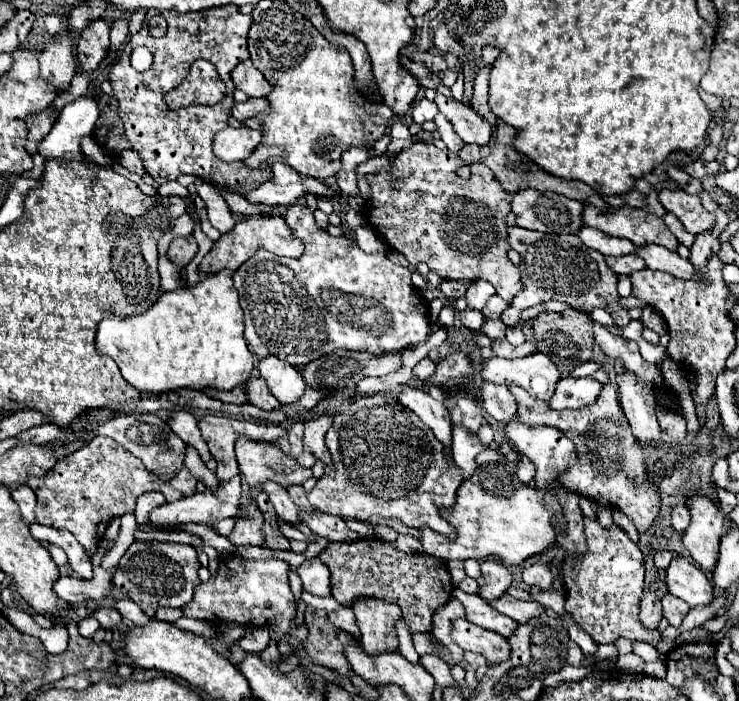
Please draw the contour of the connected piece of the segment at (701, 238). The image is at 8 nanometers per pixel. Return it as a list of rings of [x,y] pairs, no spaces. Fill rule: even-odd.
[[[711,230],[707,232],[701,232],[697,234],[695,238],[695,244],[691,246],[691,256],[689,256],[689,262],[699,270],[707,264],[707,258],[717,254],[721,248],[721,240],[719,236],[715,236]]]

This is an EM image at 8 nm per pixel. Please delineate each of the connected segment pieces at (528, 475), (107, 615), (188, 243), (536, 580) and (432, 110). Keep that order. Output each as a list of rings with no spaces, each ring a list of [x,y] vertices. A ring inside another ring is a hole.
[[[519,456],[519,464],[517,464],[517,476],[523,480],[523,482],[529,482],[533,478],[533,464],[529,458],[525,456]]]
[[[101,606],[101,608],[97,608],[97,620],[103,628],[115,628],[121,622],[121,614],[115,608]]]
[[[183,236],[183,238],[173,238],[173,242],[167,248],[167,256],[173,264],[179,268],[185,268],[193,256],[197,254],[197,242],[193,236]]]
[[[531,564],[523,570],[523,582],[529,586],[539,586],[543,590],[549,590],[553,588],[553,572],[549,566]]]
[[[427,98],[415,102],[415,106],[413,106],[413,110],[411,110],[413,120],[415,120],[417,124],[423,124],[423,122],[427,122],[427,120],[433,120],[437,112],[439,112],[437,104],[431,102],[431,100],[427,100]]]

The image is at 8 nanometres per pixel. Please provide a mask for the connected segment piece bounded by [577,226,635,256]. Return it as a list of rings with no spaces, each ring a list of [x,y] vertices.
[[[583,226],[577,236],[581,238],[583,244],[587,244],[593,250],[599,250],[605,256],[625,256],[635,250],[635,244],[631,244],[629,240],[613,238],[605,232],[601,232],[597,228],[589,228],[589,226]]]

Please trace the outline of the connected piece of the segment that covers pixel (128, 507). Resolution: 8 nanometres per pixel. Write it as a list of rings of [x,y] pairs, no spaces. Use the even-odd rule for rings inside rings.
[[[95,436],[77,452],[65,456],[65,460],[59,460],[47,474],[27,476],[25,484],[37,496],[35,520],[45,526],[69,530],[85,548],[87,556],[93,558],[111,518],[133,512],[137,496],[147,490],[159,490],[167,502],[173,502],[181,496],[189,496],[189,492],[195,492],[197,480],[191,476],[187,466],[183,466],[173,478],[161,480],[157,474],[149,472],[143,462],[137,460],[137,456],[133,456],[115,440],[107,436]]]

